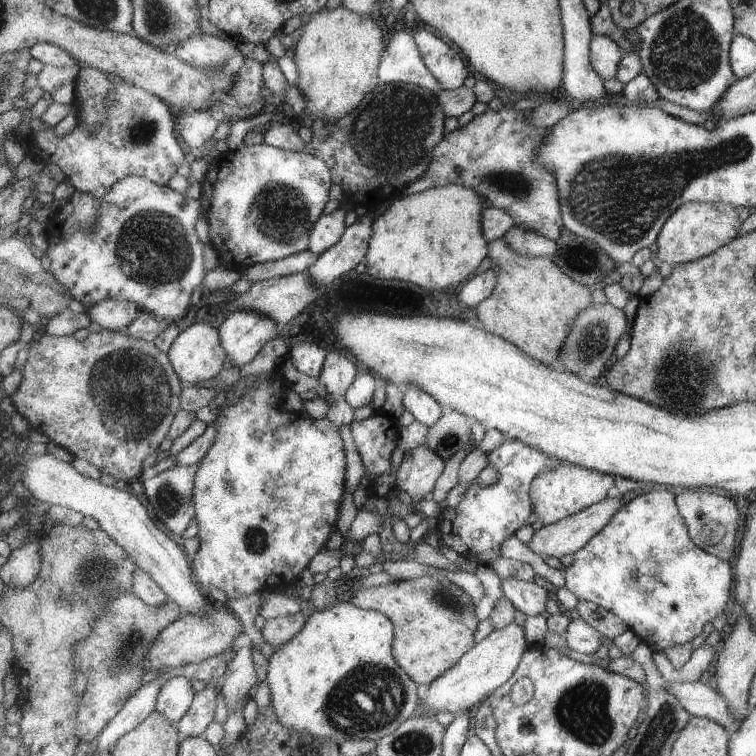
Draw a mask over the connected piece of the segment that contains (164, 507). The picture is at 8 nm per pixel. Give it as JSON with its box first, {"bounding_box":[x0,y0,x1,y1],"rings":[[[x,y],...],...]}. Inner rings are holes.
{"bounding_box":[143,464,199,534],"rings":[[[199,464],[191,466],[176,465],[172,469],[163,471],[156,477],[143,482],[146,498],[149,500],[153,512],[158,520],[175,534],[183,534],[191,526],[193,518],[196,518],[196,506],[192,498],[196,474],[199,469]]]}

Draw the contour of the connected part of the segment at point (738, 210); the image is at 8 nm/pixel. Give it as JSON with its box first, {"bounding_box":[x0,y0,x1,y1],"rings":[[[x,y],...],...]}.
{"bounding_box":[657,202,751,266],"rings":[[[688,202],[677,209],[664,224],[657,240],[657,256],[671,266],[688,262],[713,254],[722,246],[740,236],[741,225],[748,220],[751,210],[726,202]]]}

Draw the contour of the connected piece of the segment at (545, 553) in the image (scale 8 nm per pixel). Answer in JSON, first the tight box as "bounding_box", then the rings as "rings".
{"bounding_box":[527,496,625,559],"rings":[[[609,496],[604,501],[598,502],[588,509],[582,510],[577,514],[564,518],[559,522],[550,525],[535,526],[535,534],[531,542],[527,545],[532,552],[541,555],[543,558],[557,557],[558,559],[565,554],[574,555],[581,550],[594,536],[603,530],[607,523],[613,520],[613,517],[625,506],[623,497]]]}

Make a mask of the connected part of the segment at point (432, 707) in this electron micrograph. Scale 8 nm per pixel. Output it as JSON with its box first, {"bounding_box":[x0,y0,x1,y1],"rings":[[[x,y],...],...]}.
{"bounding_box":[420,621,529,715],"rings":[[[513,621],[503,630],[494,630],[484,641],[468,650],[455,666],[427,686],[426,692],[420,696],[421,707],[435,713],[447,710],[456,715],[474,709],[516,673],[529,647],[525,629],[517,622]]]}

